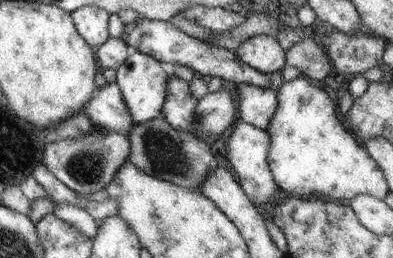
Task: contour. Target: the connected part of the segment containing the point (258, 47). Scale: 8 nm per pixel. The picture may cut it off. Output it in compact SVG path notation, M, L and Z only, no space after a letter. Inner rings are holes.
M265 35L252 36L244 40L237 48L234 55L238 59L269 76L271 73L282 71L286 63L285 50L276 38Z

